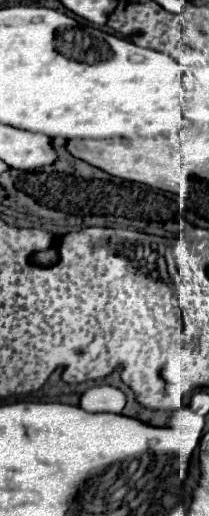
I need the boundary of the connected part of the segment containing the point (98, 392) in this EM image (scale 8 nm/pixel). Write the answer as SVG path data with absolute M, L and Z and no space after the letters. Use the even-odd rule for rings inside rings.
M98 384L82 392L80 396L80 408L88 412L122 412L126 404L126 394L108 384Z

